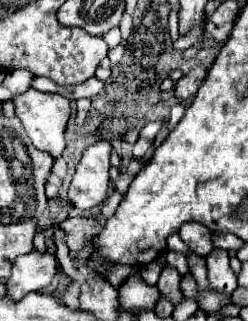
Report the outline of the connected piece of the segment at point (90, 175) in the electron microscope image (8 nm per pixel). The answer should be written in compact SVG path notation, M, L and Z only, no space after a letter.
M99 140L85 148L69 186L69 200L77 210L87 210L107 198L111 144Z

